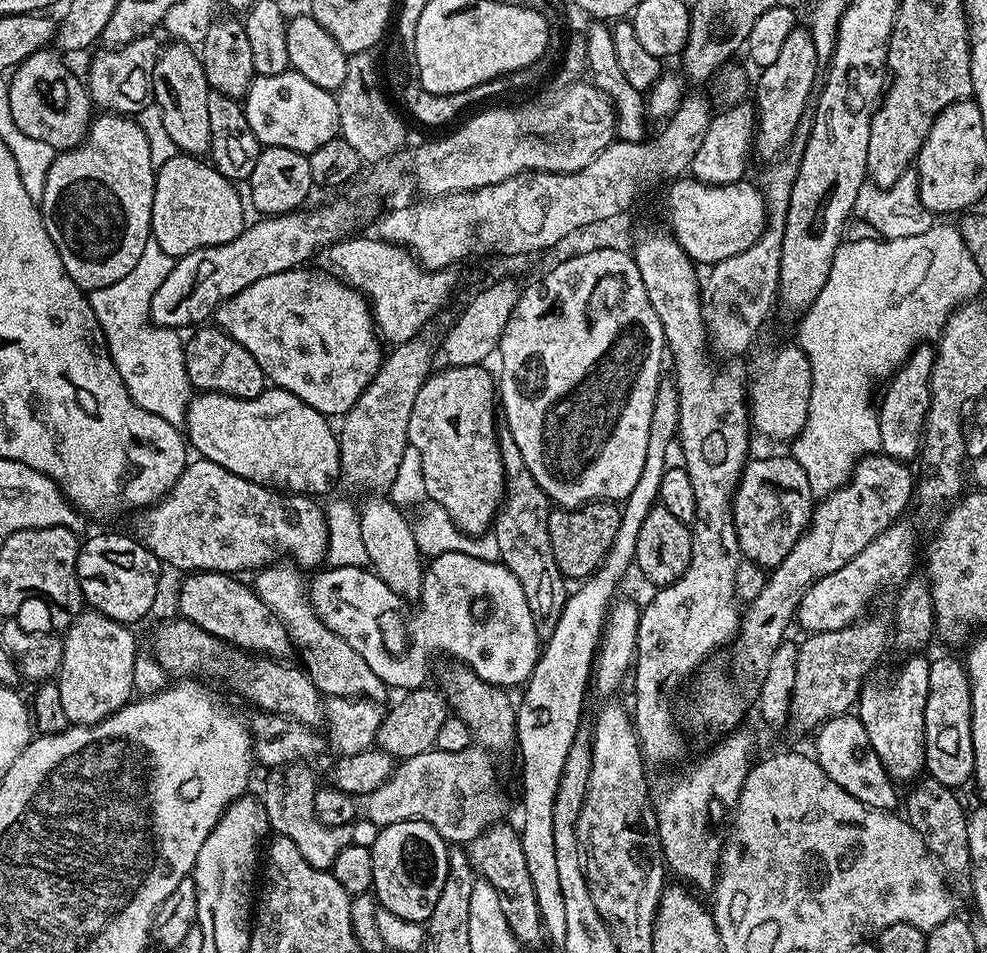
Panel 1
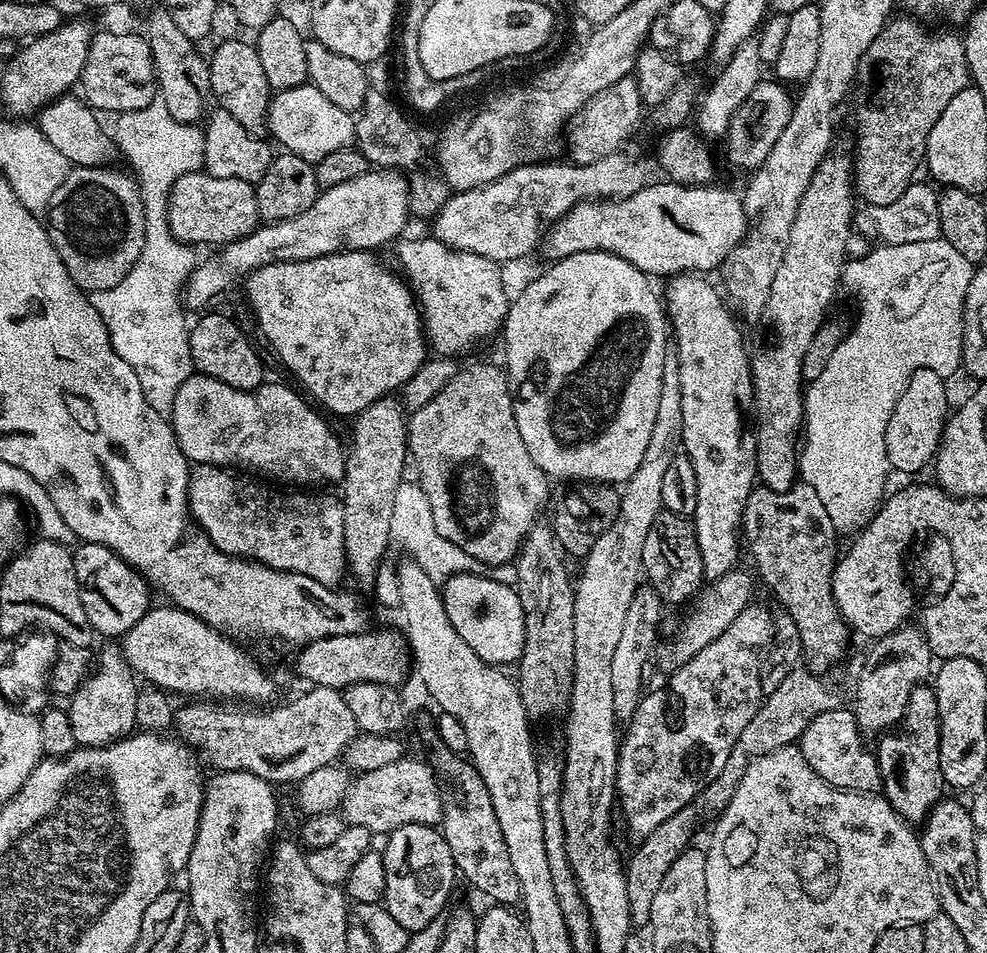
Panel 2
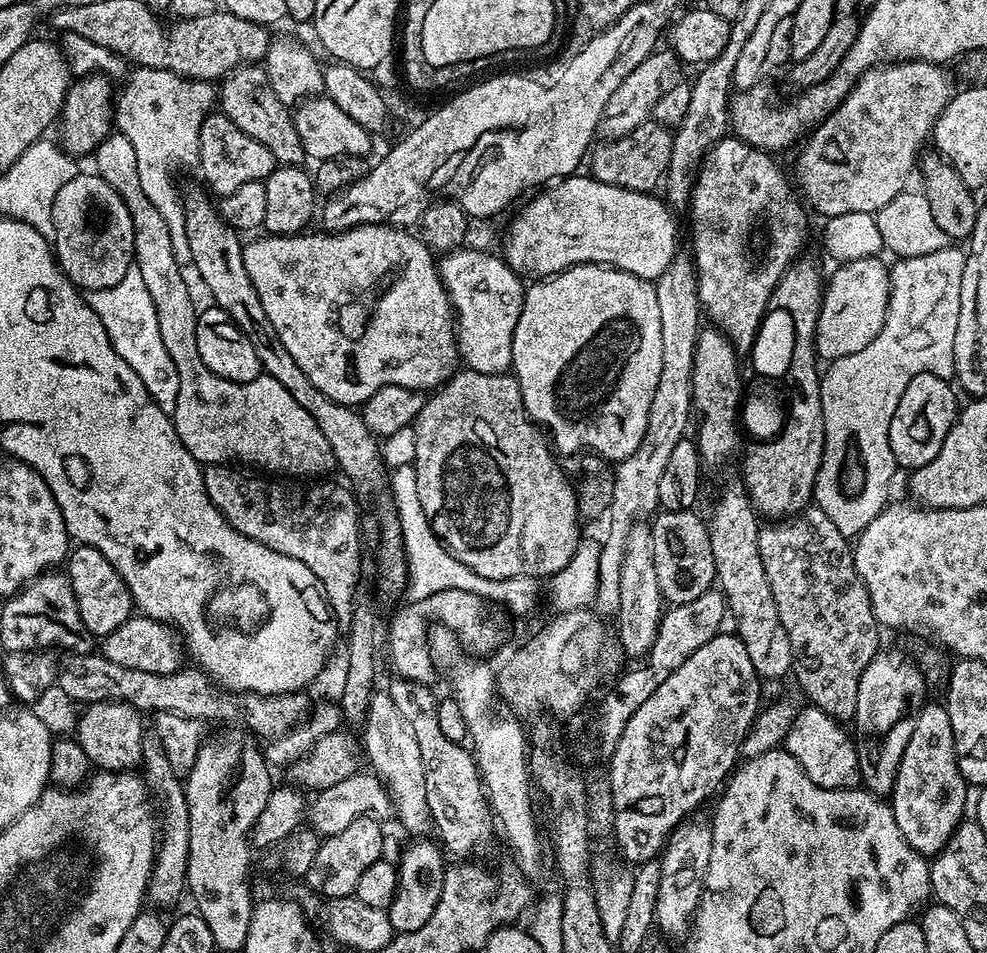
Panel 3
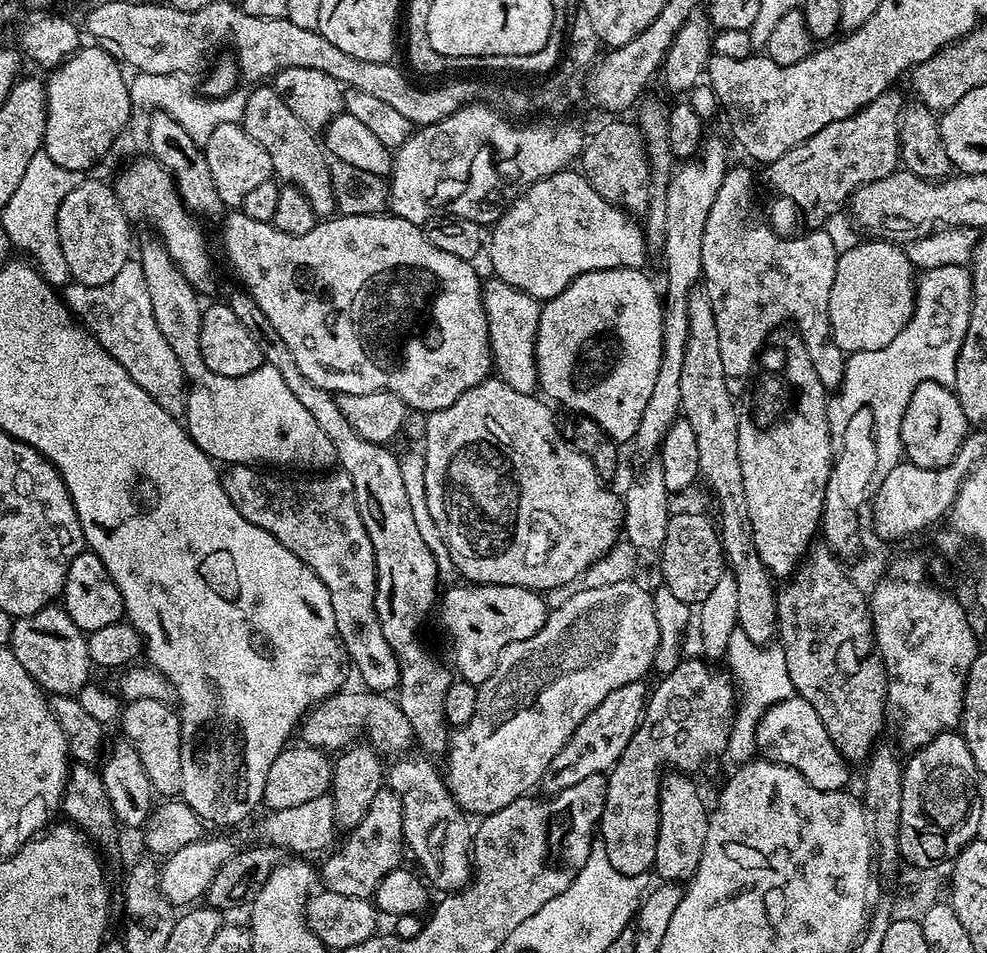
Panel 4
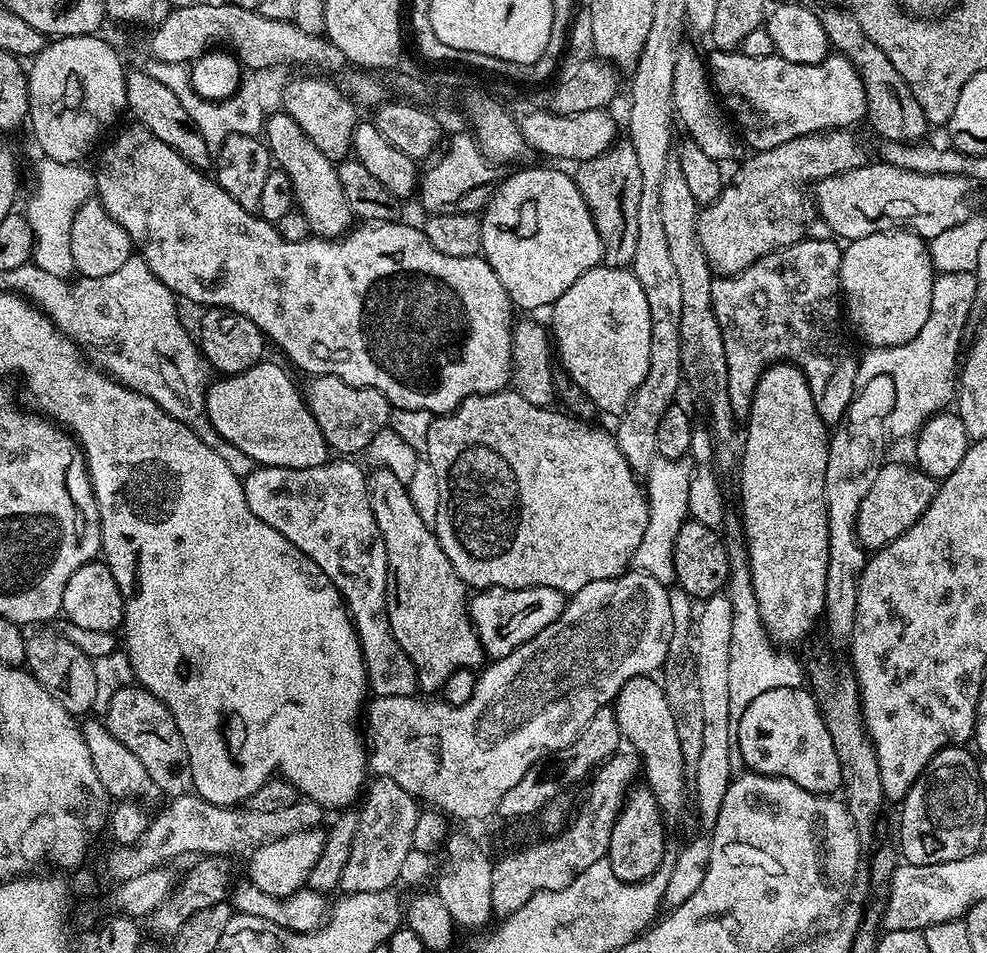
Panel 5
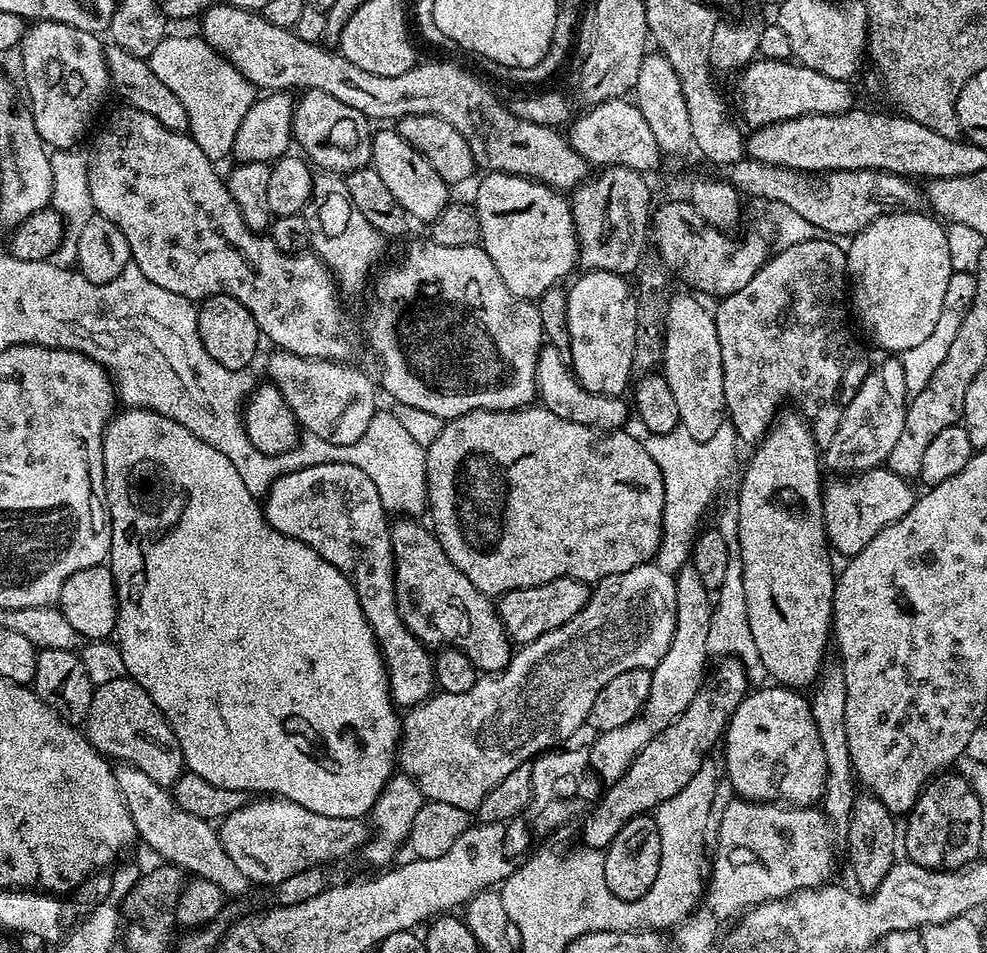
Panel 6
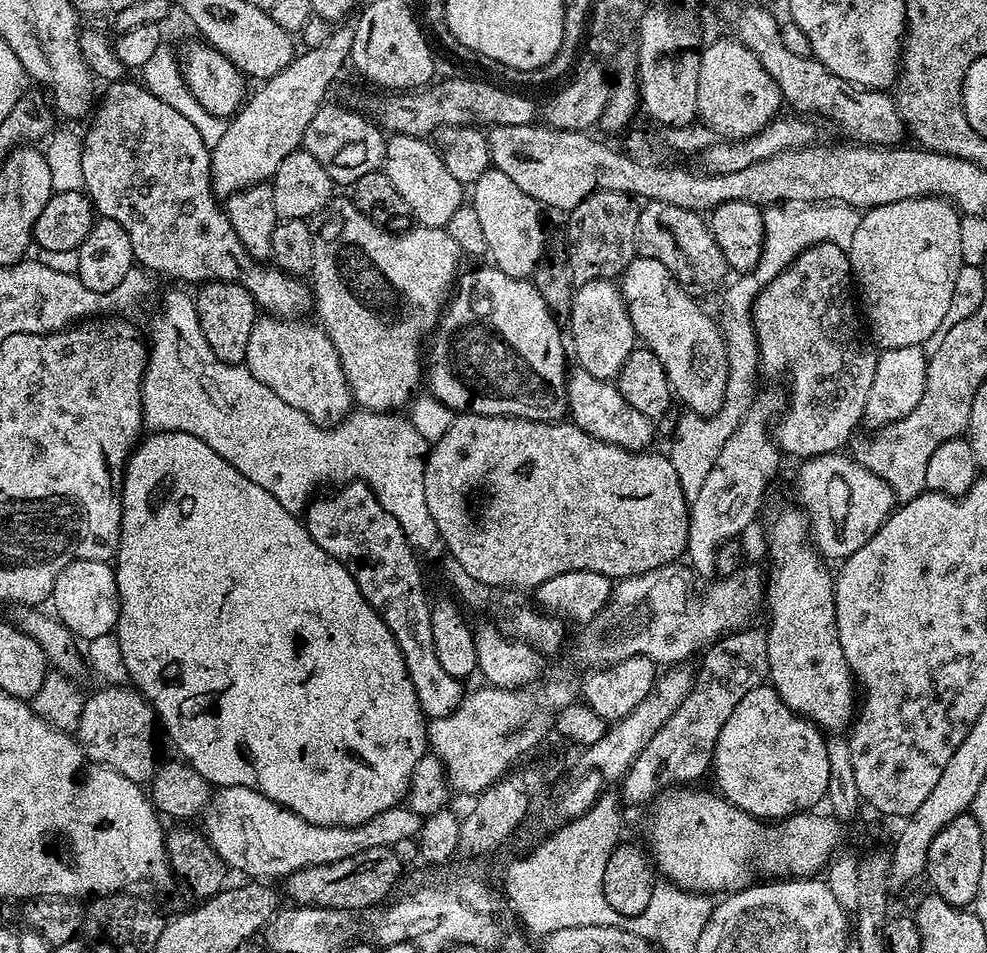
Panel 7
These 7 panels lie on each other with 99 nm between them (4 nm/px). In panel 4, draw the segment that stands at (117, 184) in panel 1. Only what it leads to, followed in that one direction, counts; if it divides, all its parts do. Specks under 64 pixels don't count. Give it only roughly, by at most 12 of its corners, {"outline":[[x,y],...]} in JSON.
{"outline":[[81,179],[58,206],[72,280],[102,286],[134,252],[111,183]]}

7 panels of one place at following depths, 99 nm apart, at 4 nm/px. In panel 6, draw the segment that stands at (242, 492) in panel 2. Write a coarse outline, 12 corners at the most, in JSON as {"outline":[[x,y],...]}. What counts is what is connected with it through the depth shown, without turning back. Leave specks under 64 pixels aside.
{"outline":[[342,462],[262,500],[271,528],[351,580],[407,710],[437,691],[396,601],[389,513]]}

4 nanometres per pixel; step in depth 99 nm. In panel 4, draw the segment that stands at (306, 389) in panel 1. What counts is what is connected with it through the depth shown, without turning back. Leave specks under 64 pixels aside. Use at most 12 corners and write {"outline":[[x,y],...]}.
{"outline":[[391,214],[224,252],[302,374],[437,412],[489,379],[481,277]]}

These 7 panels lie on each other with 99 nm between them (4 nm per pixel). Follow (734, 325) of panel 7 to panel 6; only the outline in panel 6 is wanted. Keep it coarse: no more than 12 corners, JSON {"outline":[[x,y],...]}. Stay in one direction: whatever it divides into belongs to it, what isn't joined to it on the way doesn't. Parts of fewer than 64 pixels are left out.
{"outline":[[728,420],[706,441],[682,425],[649,435],[662,470],[663,538],[654,557],[675,574],[734,466]]}

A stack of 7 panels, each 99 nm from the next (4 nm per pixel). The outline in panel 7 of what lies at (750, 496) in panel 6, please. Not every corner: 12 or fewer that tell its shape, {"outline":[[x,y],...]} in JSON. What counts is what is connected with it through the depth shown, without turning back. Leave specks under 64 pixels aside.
{"outline":[[799,509],[769,526],[771,687],[828,734],[858,712],[833,573]]}

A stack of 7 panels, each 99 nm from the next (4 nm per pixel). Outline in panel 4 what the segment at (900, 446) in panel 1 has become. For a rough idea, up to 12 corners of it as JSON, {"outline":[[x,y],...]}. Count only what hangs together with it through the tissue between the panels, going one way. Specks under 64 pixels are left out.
{"outline":[[933,380],[902,414],[907,463],[944,468],[970,425],[955,391]]}

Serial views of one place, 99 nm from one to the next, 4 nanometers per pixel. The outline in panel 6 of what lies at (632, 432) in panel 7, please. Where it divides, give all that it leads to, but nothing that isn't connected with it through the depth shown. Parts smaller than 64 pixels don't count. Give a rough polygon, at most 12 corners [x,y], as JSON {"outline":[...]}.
{"outline":[[545,343],[536,363],[538,400],[558,418],[620,430],[620,396],[586,390]]}

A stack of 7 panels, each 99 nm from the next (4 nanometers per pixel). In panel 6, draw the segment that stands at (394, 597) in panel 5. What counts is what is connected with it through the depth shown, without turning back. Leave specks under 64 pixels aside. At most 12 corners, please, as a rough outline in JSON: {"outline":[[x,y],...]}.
{"outline":[[416,518],[391,525],[396,601],[426,646],[481,673],[514,645],[488,596]]}

